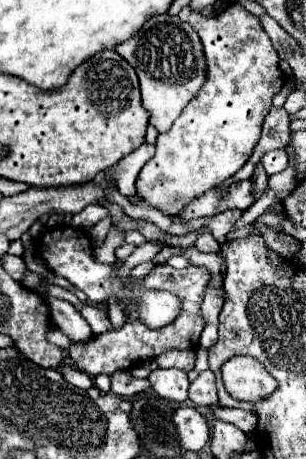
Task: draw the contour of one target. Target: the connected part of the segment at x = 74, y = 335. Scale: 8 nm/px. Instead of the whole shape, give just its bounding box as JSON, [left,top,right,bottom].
[47,298,93,342]

